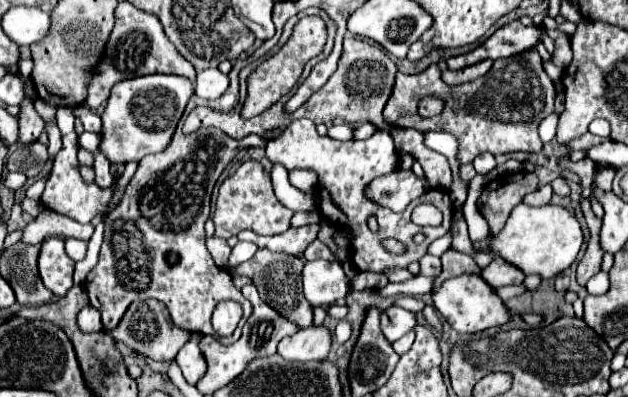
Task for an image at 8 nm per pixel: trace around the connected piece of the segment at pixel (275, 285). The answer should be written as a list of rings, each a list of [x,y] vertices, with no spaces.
[[[258,250],[254,254],[254,258],[244,262],[240,268],[234,268],[232,272],[250,276],[264,302],[268,302],[284,318],[296,322],[300,328],[308,328],[308,326],[312,326],[312,306],[308,304],[308,300],[302,294],[302,266],[304,266],[304,260],[300,256]]]

